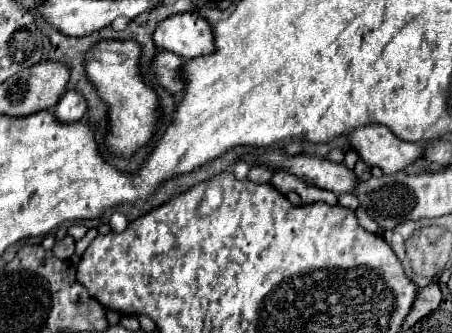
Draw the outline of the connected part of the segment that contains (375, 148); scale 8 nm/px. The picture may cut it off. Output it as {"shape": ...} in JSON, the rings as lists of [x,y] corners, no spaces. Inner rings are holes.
{"shape":[[[362,125],[348,135],[350,145],[370,165],[380,167],[384,173],[398,173],[422,157],[420,143],[408,143],[394,137],[384,125]]]}

